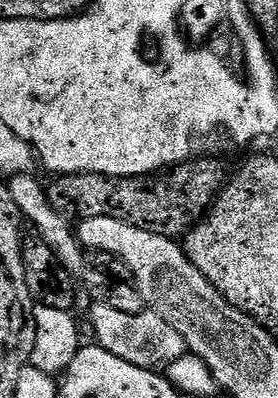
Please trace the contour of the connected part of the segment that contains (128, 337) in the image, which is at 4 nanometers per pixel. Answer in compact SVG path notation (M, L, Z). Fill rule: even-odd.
M94 302L91 307L90 326L98 337L95 338L97 345L112 352L112 356L120 356L120 360L128 360L128 364L147 368L166 368L188 353L184 336L180 336L180 332L176 332L176 328L169 326L159 314L116 312L103 302Z

